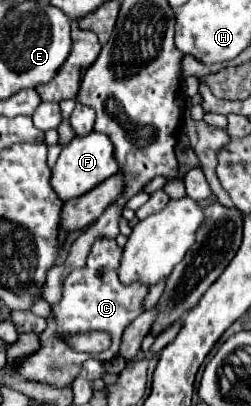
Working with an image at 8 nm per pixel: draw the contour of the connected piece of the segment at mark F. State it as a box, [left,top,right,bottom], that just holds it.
[50,133,118,201]

